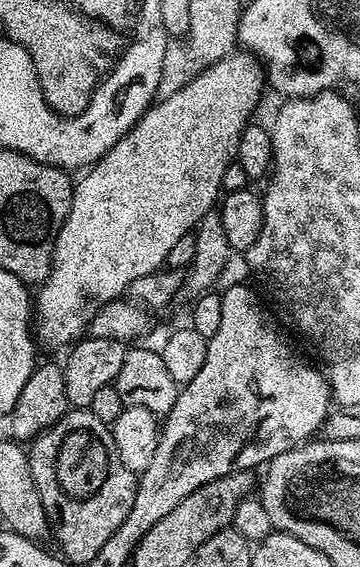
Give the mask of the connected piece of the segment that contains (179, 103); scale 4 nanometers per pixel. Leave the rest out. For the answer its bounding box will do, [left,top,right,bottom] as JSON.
[34,53,266,344]

